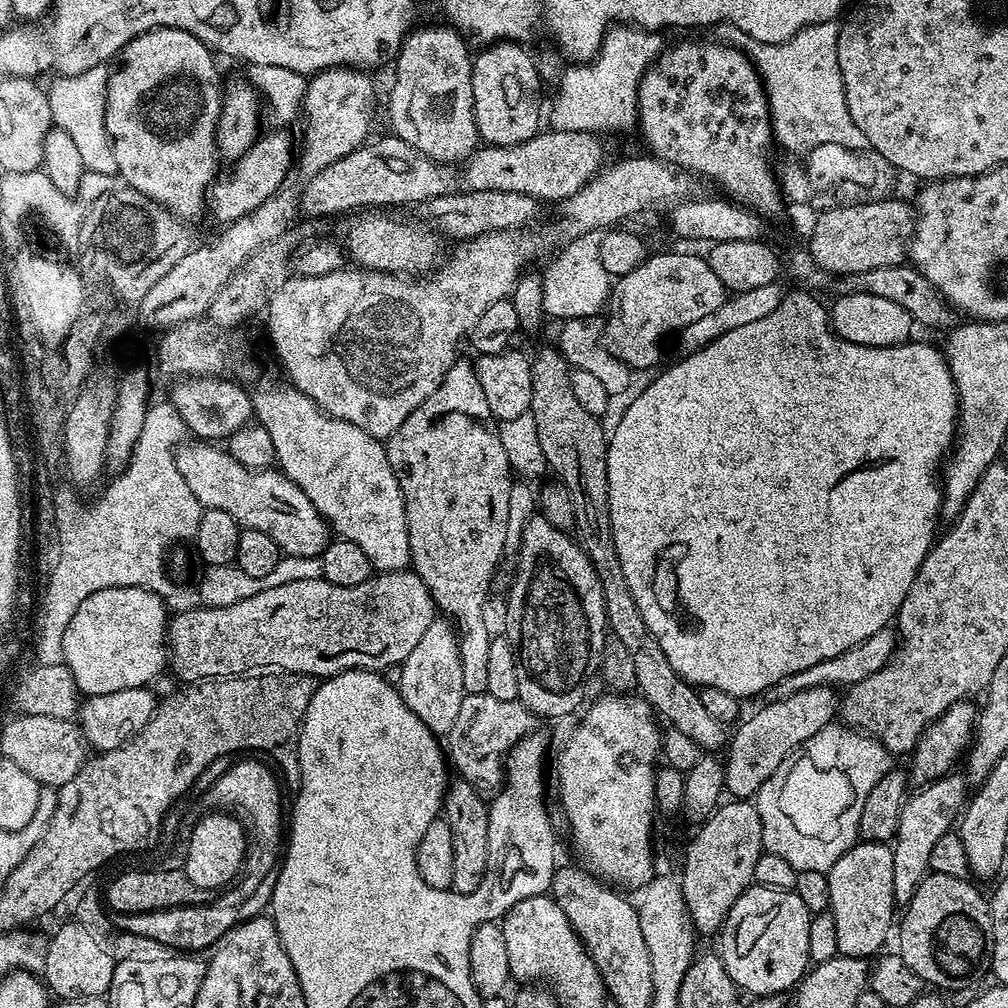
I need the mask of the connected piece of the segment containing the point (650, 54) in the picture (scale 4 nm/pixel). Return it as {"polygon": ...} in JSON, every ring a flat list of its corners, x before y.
{"polygon":[[612,26,604,35,604,41,600,43,595,57,583,66,565,67,564,73,558,83,560,93,552,104,551,127,557,132,624,132,628,127,635,125,638,120,638,86,644,72,666,47,661,33,656,30,645,30,635,26]]}

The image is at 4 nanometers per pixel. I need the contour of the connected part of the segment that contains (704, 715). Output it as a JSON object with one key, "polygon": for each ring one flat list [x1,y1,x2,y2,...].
{"polygon":[[556,346,551,348,540,348,532,361,532,407,530,409,537,427,539,445,545,455,547,467,556,471,555,479,568,488,572,496,576,523,574,536,581,550,590,558,594,570,598,574,598,582,602,582,604,591,604,605,606,606,606,618,608,619,608,631,618,636,619,641,626,646,631,661,634,662,635,687,639,695,648,701,652,711,656,713,661,721,669,720,671,727,682,730,691,738,701,750,708,754,716,754,729,743,730,736,725,725,718,722,718,718,710,718,709,712,702,707,702,698,699,691,693,685,688,684,670,666,666,654,662,654,662,646,650,634,646,622,642,622,642,614,638,610,638,602,634,602,634,594,630,594,630,585,626,583,626,574,622,574,622,562,618,562,618,550,614,546,614,530,610,522,610,498,608,497,608,475,606,474,606,458,608,457,608,436,597,417,590,413,574,398,574,389,570,387,570,374,572,368]]}

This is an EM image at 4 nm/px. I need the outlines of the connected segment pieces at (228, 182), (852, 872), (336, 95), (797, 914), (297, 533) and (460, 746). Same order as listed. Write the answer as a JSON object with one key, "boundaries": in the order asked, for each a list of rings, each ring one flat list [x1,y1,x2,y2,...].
{"boundaries":[[[276,130,270,136,261,135,256,143,235,161,233,170,229,176,221,175,208,189,206,208,217,220,217,225,232,224,238,218,250,214,250,210,258,210,266,198,270,198,275,192,285,187,288,171,294,168,294,152,292,156,292,140,287,136,287,131]],[[864,840,852,845,846,850,846,854,842,854,842,858,838,858,838,862,834,862,834,866,828,872,828,881,830,882,830,911,834,918,834,926,838,929,838,953,842,956,858,956,861,958,872,958,883,949,883,944,888,940,888,931,893,931,894,916,892,920,892,911,898,908,896,899,894,898,894,854,891,847,887,843,878,840]],[[328,68,324,72,315,73,308,80,308,89,304,92,304,102,302,105,302,121,304,120,304,153,299,153,298,156,298,172,300,168,301,177,307,178,318,174,322,170,326,170,328,164,333,164,338,162,340,158,350,154,352,151,358,150,360,147,364,146,366,141,369,139,368,131,372,128,372,107,376,104,376,84,371,80,369,73,367,71,358,68]],[[756,884,744,891,738,902,730,906,730,914,724,919,724,925,720,927,718,933,719,958,724,963,726,974,730,974,730,978,736,983,737,989,745,993,752,992,753,997,779,996,787,993,787,988,795,989,810,967,808,955,810,954,810,922,813,915,813,912,806,910,802,898,798,898,794,890,778,890]],[[192,442,189,448,177,447,175,454,178,474,186,478,186,486,190,486,190,494,198,498,201,509,226,510,226,514,230,514,230,518,234,518,234,522,238,522,241,529,249,528,259,530,261,534,270,534,270,538,274,538,284,556,310,558,324,553,324,548,330,541,328,521,316,512,314,502,310,502,310,498,306,498,300,487,283,472,242,466,242,462,238,462,223,447,212,442]],[[479,692,473,696,465,694,458,718,454,718,454,726,450,726,446,734,446,756,455,775,474,786,481,796,494,797,505,781,505,757,523,736,533,731,532,723,532,711,521,704,519,699,506,702,502,698,494,698,488,692]]]}

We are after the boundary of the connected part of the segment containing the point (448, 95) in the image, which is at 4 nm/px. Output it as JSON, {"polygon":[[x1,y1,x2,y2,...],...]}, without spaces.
{"polygon":[[432,24,429,28,413,27,400,43,400,50,394,57,396,77,393,78,392,89,388,92,388,120,392,123,391,135,414,146,414,150,418,150,426,158,439,164,460,166,481,143,475,122,474,93,471,85,474,56,472,52,468,53,469,41,465,37,455,28,440,24]]}

